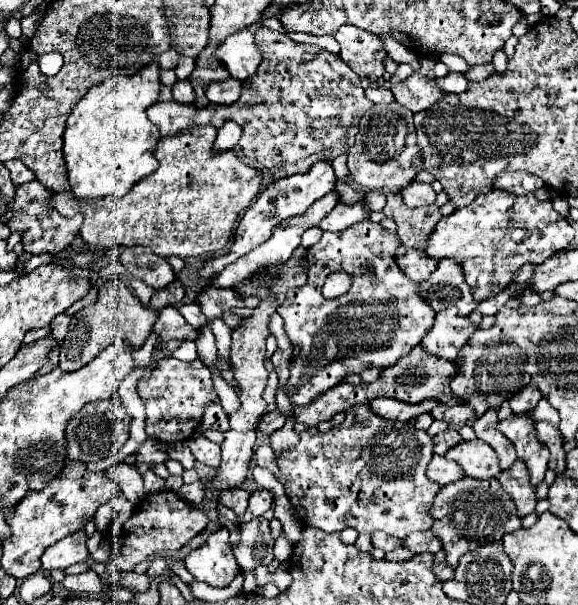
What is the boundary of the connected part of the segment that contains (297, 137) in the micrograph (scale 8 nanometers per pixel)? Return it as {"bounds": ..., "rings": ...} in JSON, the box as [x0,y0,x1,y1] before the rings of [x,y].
{"bounds":[147,26,372,180],"rings":[[[260,26],[254,36],[262,54],[262,64],[258,66],[256,76],[244,82],[238,102],[230,105],[209,103],[202,110],[198,110],[194,103],[178,104],[174,100],[156,102],[147,110],[148,119],[156,126],[160,126],[162,136],[188,130],[190,126],[213,125],[220,129],[226,120],[236,120],[236,123],[244,128],[244,148],[240,150],[244,152],[244,156],[260,162],[274,180],[310,170],[312,164],[318,162],[320,158],[336,158],[340,154],[346,154],[348,148],[354,144],[360,118],[372,106],[372,102],[364,96],[360,76],[356,76],[354,70],[348,64],[344,64],[340,56],[320,46],[296,44],[286,34],[268,30],[264,26]]]}

